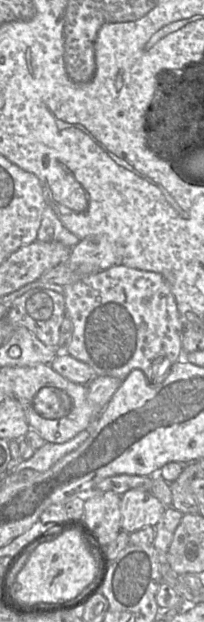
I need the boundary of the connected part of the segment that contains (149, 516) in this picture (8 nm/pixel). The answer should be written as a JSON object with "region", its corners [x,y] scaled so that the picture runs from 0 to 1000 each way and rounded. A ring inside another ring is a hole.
{"region":[[[642,786],[593,796],[593,852],[642,859],[706,847],[760,847],[814,815],[740,793]]]}

